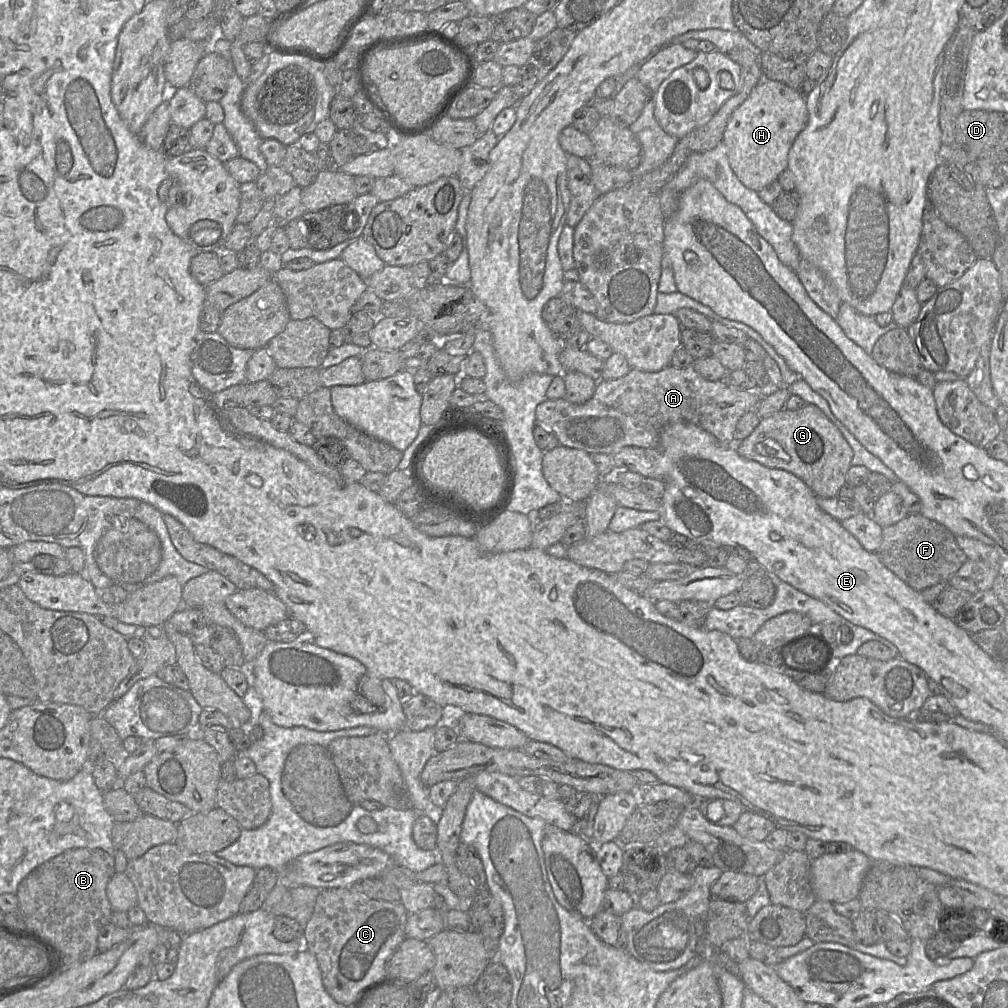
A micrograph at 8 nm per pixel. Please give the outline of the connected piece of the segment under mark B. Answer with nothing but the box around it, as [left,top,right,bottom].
[18,848,116,976]

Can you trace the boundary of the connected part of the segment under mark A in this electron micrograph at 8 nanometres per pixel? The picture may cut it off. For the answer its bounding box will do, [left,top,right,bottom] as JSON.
[535,365,767,455]

